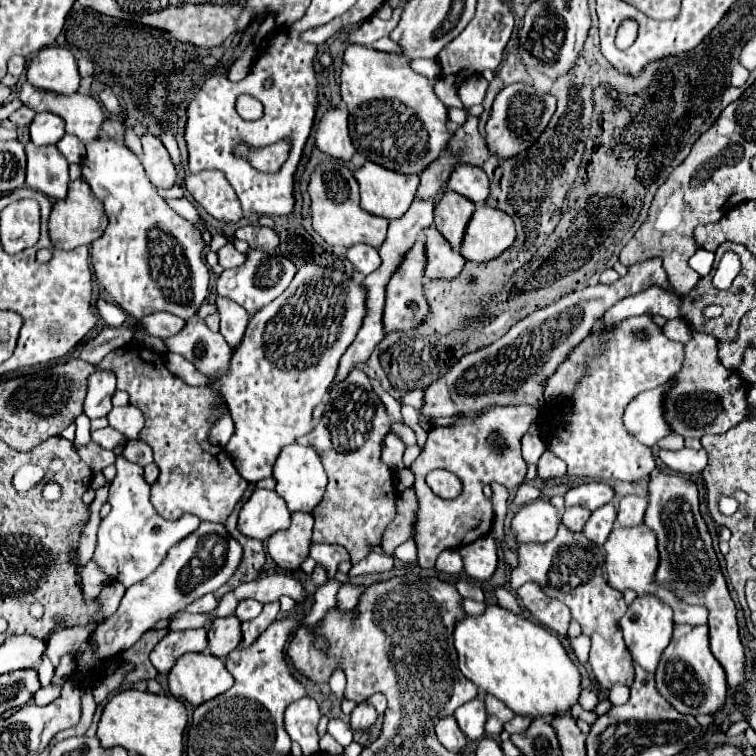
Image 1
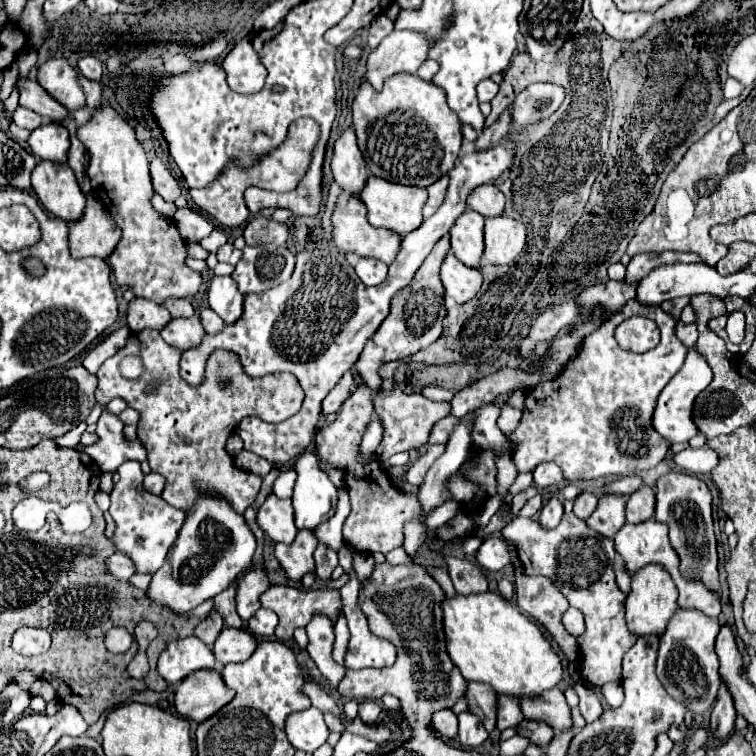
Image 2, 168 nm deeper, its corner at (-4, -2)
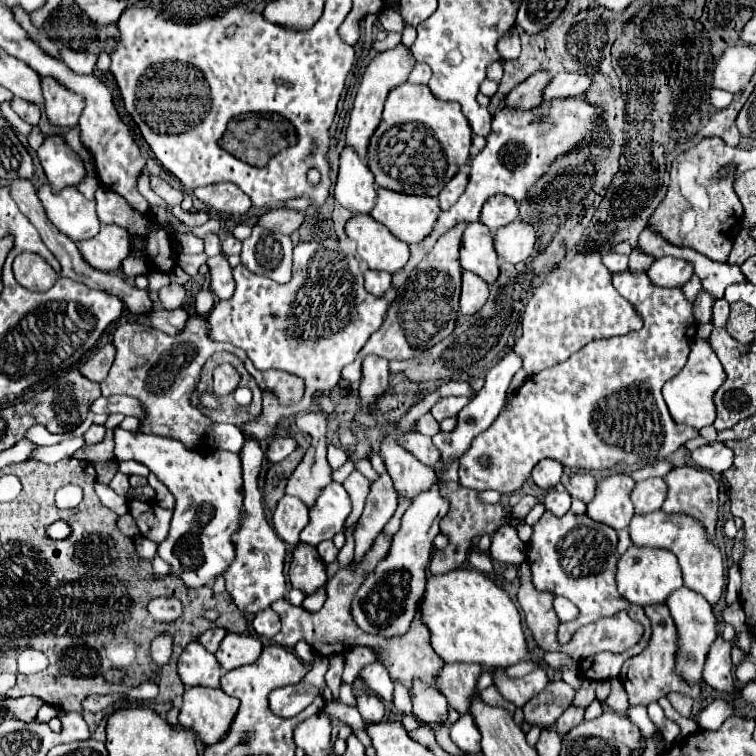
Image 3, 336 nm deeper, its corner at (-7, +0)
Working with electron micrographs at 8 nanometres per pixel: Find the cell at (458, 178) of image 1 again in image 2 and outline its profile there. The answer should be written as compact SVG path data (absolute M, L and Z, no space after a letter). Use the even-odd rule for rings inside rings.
M484 184L476 188L476 192L472 192L472 196L468 198L468 208L482 214L484 218L500 216L504 212L504 204L506 198L494 184Z

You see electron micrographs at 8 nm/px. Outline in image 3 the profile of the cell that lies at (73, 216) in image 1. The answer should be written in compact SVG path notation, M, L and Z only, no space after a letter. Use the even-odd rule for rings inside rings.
M101 224L99 234L87 242L77 242L77 248L89 266L101 272L113 272L129 254L129 232L121 230L121 226Z

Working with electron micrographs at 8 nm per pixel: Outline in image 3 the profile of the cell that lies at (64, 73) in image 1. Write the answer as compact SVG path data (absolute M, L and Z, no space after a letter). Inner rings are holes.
M43 78L41 86L49 120L59 126L77 126L83 112L83 98L79 98L79 94L71 94L71 90L53 78Z

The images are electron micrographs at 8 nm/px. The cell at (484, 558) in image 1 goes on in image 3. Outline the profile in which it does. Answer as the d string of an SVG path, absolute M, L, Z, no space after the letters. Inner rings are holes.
M505 524L493 534L489 556L501 564L511 564L511 566L519 566L525 562L527 558L525 544L519 540L517 530L513 526Z

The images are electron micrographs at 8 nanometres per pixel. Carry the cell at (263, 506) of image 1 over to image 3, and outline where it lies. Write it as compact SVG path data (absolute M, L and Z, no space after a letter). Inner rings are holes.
M283 496L273 512L273 528L289 546L299 544L299 532L309 522L307 506L293 496Z

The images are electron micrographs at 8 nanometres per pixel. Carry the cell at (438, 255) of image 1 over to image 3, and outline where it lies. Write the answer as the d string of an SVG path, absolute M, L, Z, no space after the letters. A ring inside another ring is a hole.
M463 270L463 282L461 282L461 312L463 314L475 314L485 300L489 298L489 286L487 282L483 282L477 274L471 274L467 270Z

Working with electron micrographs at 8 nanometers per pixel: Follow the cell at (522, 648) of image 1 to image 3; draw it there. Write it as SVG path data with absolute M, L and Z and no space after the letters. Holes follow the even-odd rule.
M457 568L447 574L427 578L421 612L423 612L423 624L431 632L431 646L445 662L481 664L485 668L505 670L509 668L509 664L519 664L529 660L529 646L525 640L517 606L501 586L497 586L491 578L483 576L473 568Z

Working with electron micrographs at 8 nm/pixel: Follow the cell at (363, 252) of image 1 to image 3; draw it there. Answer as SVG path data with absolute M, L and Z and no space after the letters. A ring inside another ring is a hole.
M367 270L363 272L363 278L365 278L365 288L375 294L375 296L381 296L389 290L391 286L391 274L383 272L383 270Z

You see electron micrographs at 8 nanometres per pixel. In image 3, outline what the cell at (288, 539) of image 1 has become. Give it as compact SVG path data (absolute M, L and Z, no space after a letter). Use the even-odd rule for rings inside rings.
M305 542L295 546L289 568L289 582L293 588L299 588L307 596L327 582L325 564L319 558L315 546L307 546Z

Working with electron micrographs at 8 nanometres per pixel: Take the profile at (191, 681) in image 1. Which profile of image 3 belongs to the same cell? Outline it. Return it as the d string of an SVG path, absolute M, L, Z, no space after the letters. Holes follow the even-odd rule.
M191 686L183 694L179 724L193 730L205 744L219 742L237 714L239 700L223 694L221 688Z

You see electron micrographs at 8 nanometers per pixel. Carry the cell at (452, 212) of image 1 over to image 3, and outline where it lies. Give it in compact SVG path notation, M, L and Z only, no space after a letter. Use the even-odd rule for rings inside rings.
M469 222L461 242L461 266L475 272L485 282L493 282L499 276L497 252L493 248L493 234L483 222Z

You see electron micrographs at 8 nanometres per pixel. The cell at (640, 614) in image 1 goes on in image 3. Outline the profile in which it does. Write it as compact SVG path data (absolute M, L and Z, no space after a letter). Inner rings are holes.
M629 546L629 550L617 562L617 588L619 594L637 606L657 606L665 604L667 598L681 588L681 570L675 554L661 548L637 548Z

